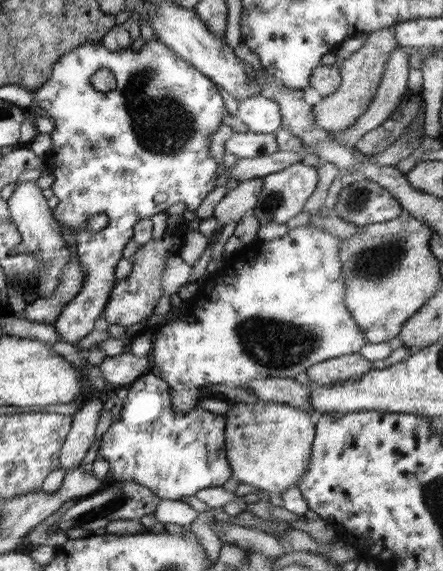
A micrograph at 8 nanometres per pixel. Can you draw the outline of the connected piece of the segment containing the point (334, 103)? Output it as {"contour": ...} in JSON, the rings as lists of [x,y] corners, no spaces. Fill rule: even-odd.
{"contour":[[[394,26],[367,34],[364,46],[340,63],[340,73],[342,73],[340,87],[332,95],[313,105],[314,122],[331,133],[346,131],[348,127],[352,127],[356,119],[369,108],[368,103],[372,101],[372,97],[375,97],[374,93],[383,77],[388,57],[391,51],[398,47]]]}

